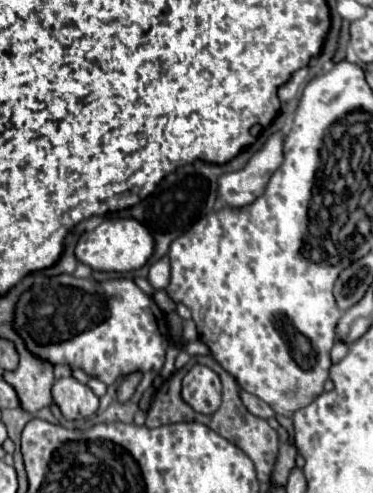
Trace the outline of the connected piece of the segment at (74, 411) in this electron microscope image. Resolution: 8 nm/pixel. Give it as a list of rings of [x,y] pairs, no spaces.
[[[72,376],[56,380],[52,386],[52,398],[60,406],[66,420],[86,418],[98,410],[98,396]]]

